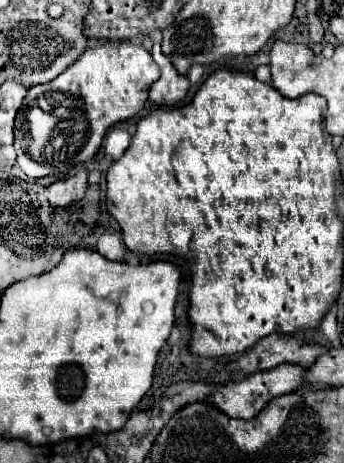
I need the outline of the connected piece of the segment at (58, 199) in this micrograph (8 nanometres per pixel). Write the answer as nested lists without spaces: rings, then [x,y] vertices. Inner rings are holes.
[[[81,169],[77,175],[59,179],[47,187],[47,197],[53,207],[67,207],[83,199],[87,191],[87,169]]]

